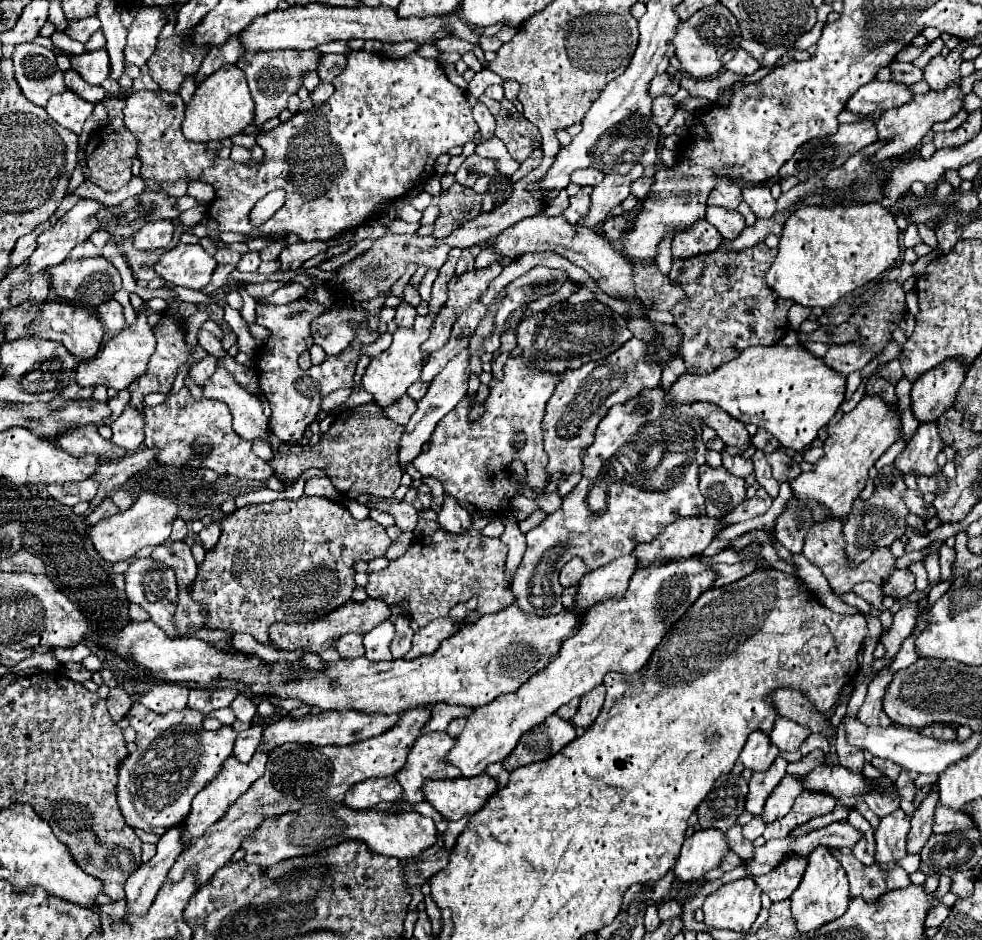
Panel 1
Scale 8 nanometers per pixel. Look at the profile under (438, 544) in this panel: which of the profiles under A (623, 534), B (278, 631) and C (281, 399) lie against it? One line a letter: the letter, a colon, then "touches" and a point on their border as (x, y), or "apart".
A: touches (511, 592)
B: touches (382, 599)
C: apart

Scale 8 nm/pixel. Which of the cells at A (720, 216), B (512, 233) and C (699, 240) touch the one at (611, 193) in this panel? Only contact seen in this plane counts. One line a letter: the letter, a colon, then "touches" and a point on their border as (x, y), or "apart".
A: apart
B: touches (586, 227)
C: apart

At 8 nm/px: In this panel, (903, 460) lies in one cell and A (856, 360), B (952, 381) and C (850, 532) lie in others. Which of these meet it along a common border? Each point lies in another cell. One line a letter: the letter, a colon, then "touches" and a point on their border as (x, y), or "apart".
A: apart
B: touches (928, 421)
C: touches (897, 468)

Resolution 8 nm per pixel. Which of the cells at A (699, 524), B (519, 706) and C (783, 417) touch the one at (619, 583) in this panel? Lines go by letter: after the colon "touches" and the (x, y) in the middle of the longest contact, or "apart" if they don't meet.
A: touches (635, 560)
B: touches (611, 599)
C: apart

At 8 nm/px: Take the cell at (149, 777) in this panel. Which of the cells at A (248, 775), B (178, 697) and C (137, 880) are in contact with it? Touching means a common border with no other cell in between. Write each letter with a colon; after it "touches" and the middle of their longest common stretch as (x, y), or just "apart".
A: touches (203, 788)
B: touches (159, 712)
C: touches (170, 828)

